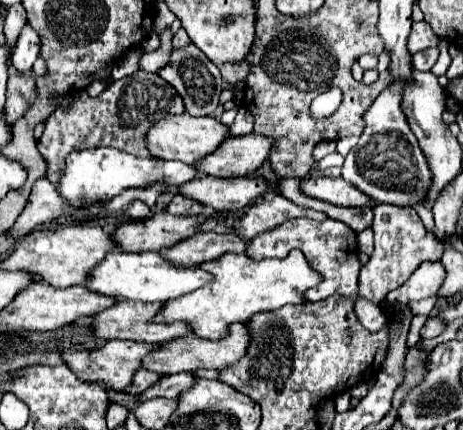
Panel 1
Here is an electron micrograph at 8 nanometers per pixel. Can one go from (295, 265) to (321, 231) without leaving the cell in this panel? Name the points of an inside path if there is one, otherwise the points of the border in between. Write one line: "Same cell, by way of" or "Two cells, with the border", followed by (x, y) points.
Two cells, with the border (269, 259), (282, 259), (288, 256), (292, 250), (301, 250), (309, 262), (310, 268), (317, 270), (321, 277)

